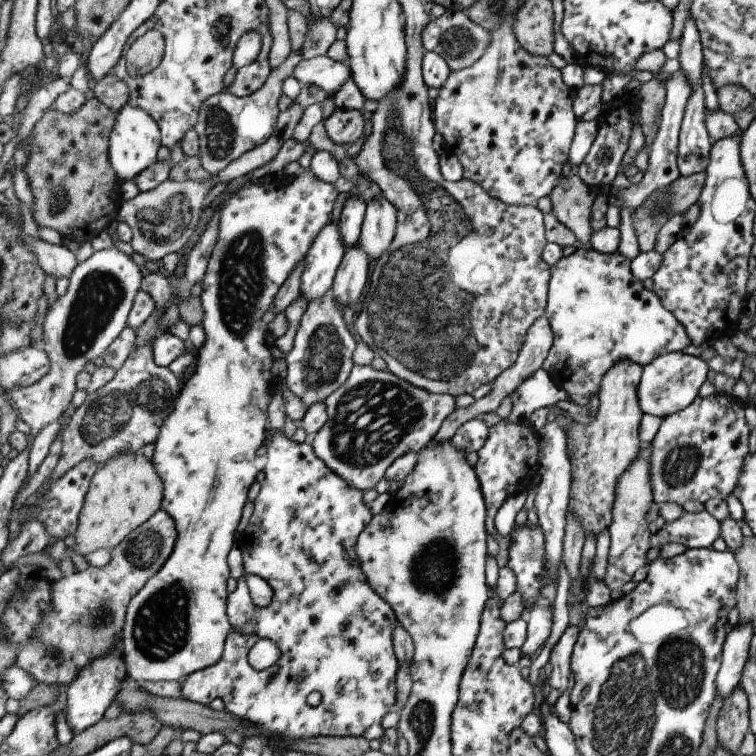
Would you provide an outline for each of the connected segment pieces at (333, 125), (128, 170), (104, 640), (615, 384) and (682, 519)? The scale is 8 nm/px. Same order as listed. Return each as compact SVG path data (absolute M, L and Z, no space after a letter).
M335 108L323 124L329 138L339 144L351 145L365 134L365 116L361 109Z
M127 103L116 113L116 124L113 127L110 142L110 160L121 182L135 180L142 172L157 162L157 154L162 142L160 125L144 108Z
M161 508L113 549L110 561L104 567L87 567L84 571L75 571L75 574L53 582L52 608L44 616L40 627L37 627L33 642L17 655L16 665L31 673L38 682L70 686L93 659L117 649L123 636L129 603L168 562L178 536L176 520Z
M631 359L617 363L600 384L595 420L586 426L574 422L568 432L568 452L574 470L570 511L576 514L586 534L592 533L595 538L609 530L619 482L643 451L645 443L639 438L639 426L645 413L638 392L643 371L644 366Z
M683 511L677 520L666 522L659 530L653 530L650 543L653 548L662 548L665 543L679 543L687 549L700 549L711 547L719 536L720 522L707 511Z

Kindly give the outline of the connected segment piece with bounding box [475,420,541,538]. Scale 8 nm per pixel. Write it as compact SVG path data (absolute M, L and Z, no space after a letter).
M503 420L490 428L489 436L478 452L478 461L475 465L480 483L484 489L484 497L488 505L488 517L486 527L493 538L499 536L496 527L496 516L501 510L501 504L507 502L521 486L523 476L529 476L529 470L525 466L539 466L541 448L539 448L539 434L533 426L515 424L513 421Z

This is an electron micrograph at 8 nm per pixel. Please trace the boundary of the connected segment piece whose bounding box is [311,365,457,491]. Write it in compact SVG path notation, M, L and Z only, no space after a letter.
M355 365L347 382L328 396L325 404L328 406L329 420L311 444L317 456L320 456L333 472L353 488L362 491L375 488L386 478L388 468L406 452L413 451L419 454L423 451L436 438L440 428L457 408L452 394L426 391L389 370L378 371L370 365Z

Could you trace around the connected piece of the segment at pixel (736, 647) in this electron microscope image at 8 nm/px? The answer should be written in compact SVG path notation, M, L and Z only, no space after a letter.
M736 623L727 633L721 668L716 678L717 694L722 696L722 702L739 686L741 671L748 657L749 640L753 634L751 623Z

